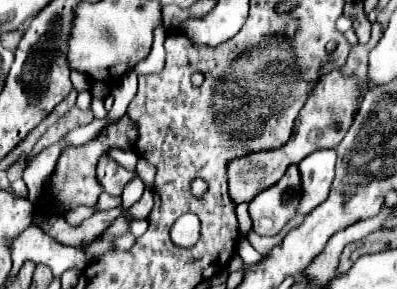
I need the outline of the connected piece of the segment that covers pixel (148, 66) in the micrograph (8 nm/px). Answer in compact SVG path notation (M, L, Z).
M163 25L154 30L153 43L149 55L141 60L135 67L137 75L159 73L164 68L166 52L164 41L166 32Z

